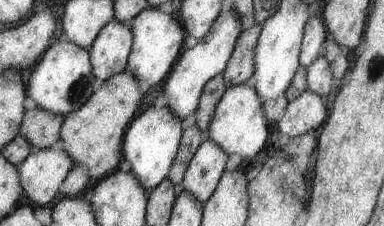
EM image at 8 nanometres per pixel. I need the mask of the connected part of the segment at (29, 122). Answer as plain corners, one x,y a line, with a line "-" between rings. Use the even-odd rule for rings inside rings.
40,108
29,109
24,116
23,129
20,136
24,136
33,148
48,149
61,140
60,128
64,117
56,116

